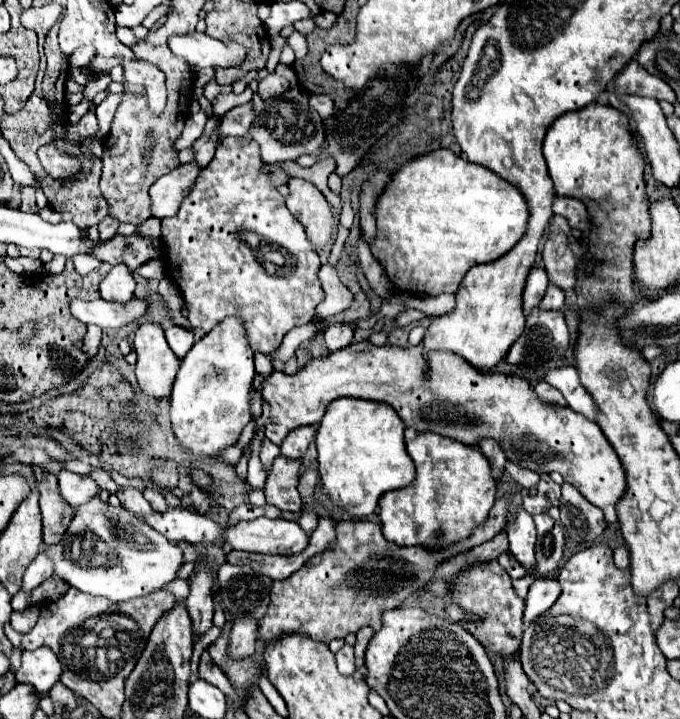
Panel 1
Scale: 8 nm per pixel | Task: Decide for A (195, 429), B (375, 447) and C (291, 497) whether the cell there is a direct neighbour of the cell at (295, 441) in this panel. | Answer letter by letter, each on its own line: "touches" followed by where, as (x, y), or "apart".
A: apart
B: touches (315, 432)
C: touches (290, 458)

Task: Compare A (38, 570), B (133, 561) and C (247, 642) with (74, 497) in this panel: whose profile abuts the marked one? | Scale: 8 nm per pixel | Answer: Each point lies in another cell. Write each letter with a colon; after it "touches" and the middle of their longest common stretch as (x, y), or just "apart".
A: apart
B: touches (87, 502)
C: apart

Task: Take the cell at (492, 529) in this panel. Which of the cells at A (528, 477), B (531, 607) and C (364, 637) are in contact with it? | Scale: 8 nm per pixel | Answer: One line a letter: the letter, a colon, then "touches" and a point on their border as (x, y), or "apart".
A: apart
B: apart
C: touches (366, 626)

